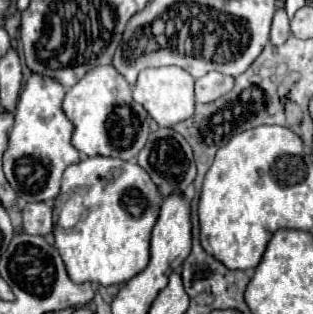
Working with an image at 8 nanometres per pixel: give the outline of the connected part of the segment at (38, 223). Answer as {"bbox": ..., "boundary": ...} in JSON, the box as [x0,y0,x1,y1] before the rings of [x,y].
{"bbox":[22,203,52,235],"boundary":[[[26,203],[22,209],[22,229],[30,235],[48,235],[52,231],[52,205]]]}

